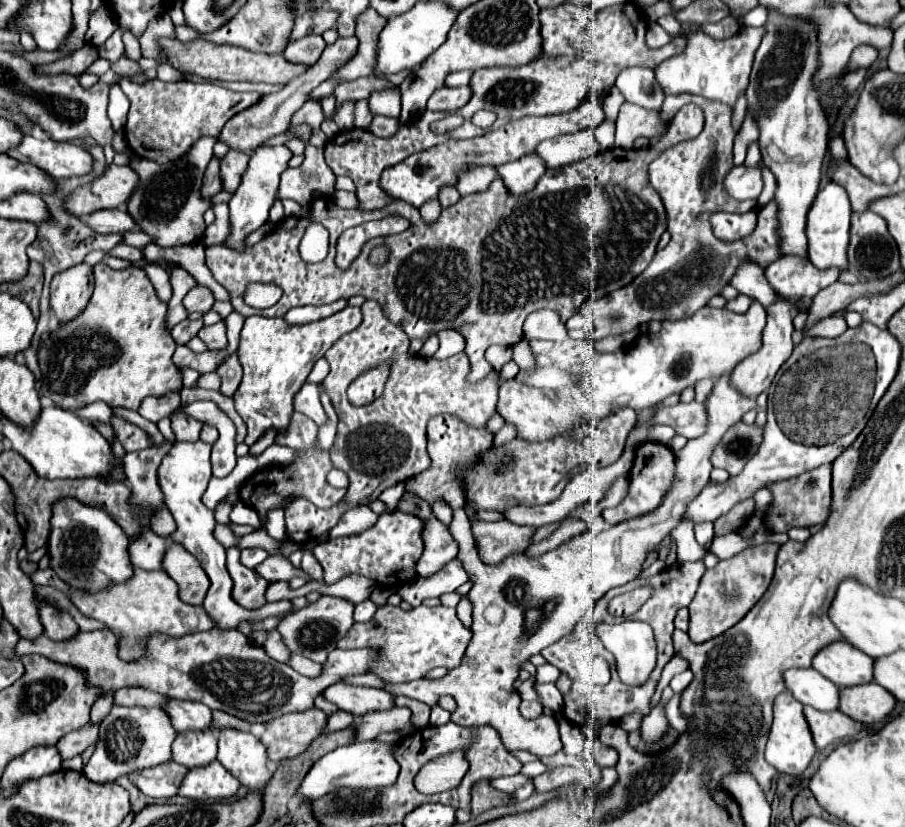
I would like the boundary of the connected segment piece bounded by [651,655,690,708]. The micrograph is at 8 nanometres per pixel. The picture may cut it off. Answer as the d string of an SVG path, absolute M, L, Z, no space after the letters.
M675 655L664 667L661 679L656 688L655 694L651 700L651 708L655 707L657 703L660 701L661 693L663 692L665 686L669 685L669 682L673 678L673 676L679 672L683 672L690 668L689 662L683 660L683 658Z

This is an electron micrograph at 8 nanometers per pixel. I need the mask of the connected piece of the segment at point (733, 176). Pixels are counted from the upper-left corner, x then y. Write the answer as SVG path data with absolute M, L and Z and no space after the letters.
M761 164L757 168L733 166L725 176L725 192L735 200L757 200L761 188Z

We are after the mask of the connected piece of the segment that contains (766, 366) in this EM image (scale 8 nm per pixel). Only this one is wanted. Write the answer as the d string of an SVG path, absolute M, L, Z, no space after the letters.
M783 298L783 300L777 300L775 304L771 304L767 308L767 326L763 330L763 344L757 352L749 354L745 360L741 360L733 372L731 372L731 384L745 396L757 396L761 392L765 392L777 370L783 366L783 362L791 356L793 352L793 314L795 314L795 304L797 304L799 298Z

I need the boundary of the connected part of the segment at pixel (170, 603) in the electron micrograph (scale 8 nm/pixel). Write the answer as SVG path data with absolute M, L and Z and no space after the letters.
M135 568L135 576L131 580L115 584L99 594L71 592L71 600L81 610L81 614L103 622L107 630L115 632L119 658L125 662L139 662L141 658L145 658L147 642L153 634L179 638L191 632L210 630L215 625L203 606L189 606L179 600L179 586L165 572L147 572Z

